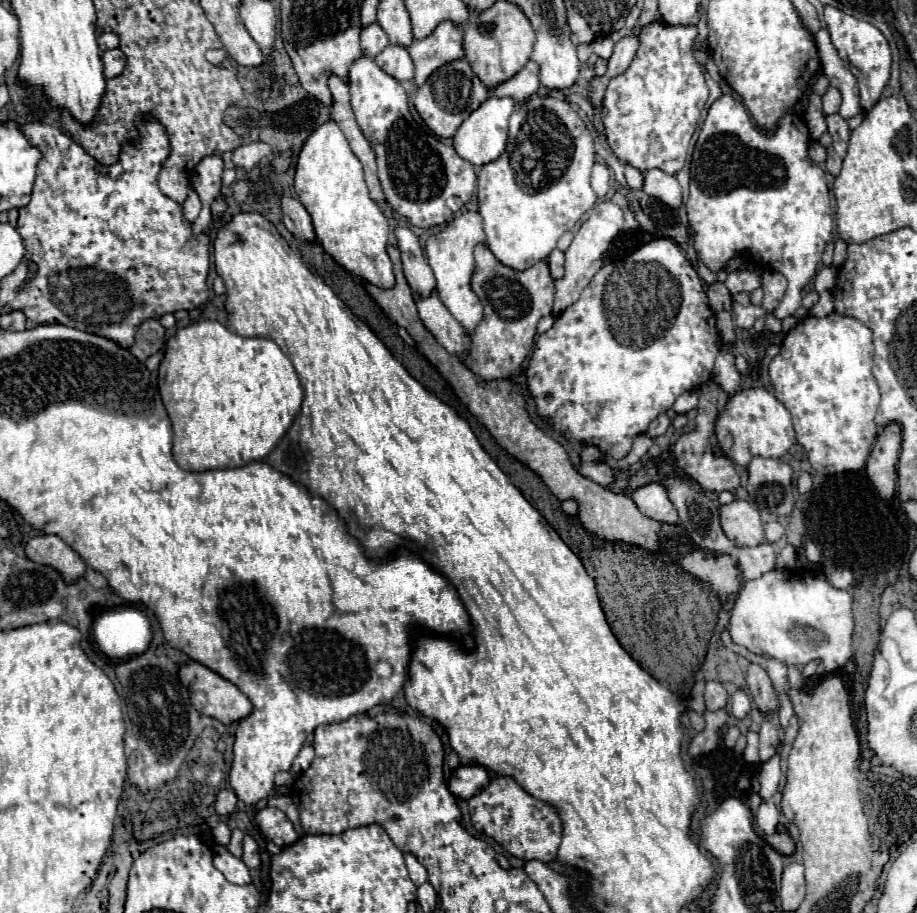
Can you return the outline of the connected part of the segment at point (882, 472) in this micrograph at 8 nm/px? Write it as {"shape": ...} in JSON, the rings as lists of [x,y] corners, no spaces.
{"shape":[[[892,422],[884,426],[866,464],[866,474],[884,500],[894,498],[896,492],[896,462],[900,454],[900,440],[898,424]]]}

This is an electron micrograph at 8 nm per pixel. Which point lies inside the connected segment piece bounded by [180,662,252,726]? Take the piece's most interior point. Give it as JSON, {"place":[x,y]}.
{"place":[211,694]}

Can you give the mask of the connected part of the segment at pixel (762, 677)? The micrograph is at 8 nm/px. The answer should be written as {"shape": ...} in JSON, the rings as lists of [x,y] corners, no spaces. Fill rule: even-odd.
{"shape":[[[750,664],[748,674],[746,674],[746,684],[752,694],[756,710],[760,710],[762,714],[770,714],[770,712],[780,710],[778,692],[776,692],[770,676],[758,664]]]}

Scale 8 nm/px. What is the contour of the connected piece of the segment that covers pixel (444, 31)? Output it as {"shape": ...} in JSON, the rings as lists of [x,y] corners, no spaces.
{"shape":[[[442,22],[428,38],[414,40],[408,54],[416,68],[414,84],[422,86],[436,68],[464,56],[462,32],[452,22]]]}

